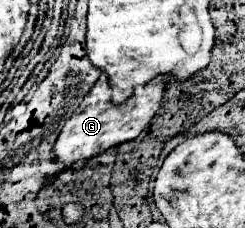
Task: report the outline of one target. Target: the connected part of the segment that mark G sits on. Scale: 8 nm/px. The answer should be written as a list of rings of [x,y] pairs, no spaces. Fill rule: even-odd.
[[[101,73],[101,77],[97,79],[97,85],[93,85],[89,95],[83,97],[81,105],[69,117],[63,131],[59,133],[53,147],[53,157],[65,163],[65,167],[71,167],[73,163],[99,155],[109,147],[135,139],[149,125],[151,117],[157,113],[163,91],[165,91],[165,83],[167,83],[165,75],[157,75],[153,83],[147,83],[145,87],[135,87],[133,95],[125,103],[115,105],[111,103],[111,97],[109,97],[109,79],[105,79],[105,73]]]

